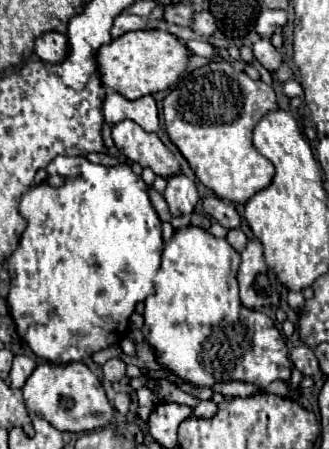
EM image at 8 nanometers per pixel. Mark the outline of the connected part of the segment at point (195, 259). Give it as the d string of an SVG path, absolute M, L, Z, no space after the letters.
M186 227L174 233L162 251L162 265L153 281L152 295L146 297L144 307L144 339L154 347L156 361L182 381L196 389L224 381L244 381L258 389L268 387L276 379L290 381L288 349L272 319L260 311L248 309L240 303L236 271L240 265L238 251L226 241L216 239L200 227Z

